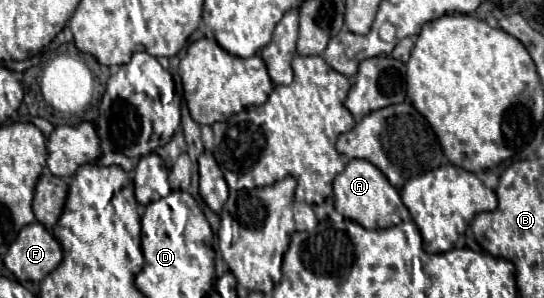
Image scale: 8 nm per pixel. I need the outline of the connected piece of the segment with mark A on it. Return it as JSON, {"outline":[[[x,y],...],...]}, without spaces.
{"outline":[[[351,160],[345,170],[333,180],[335,210],[345,218],[361,224],[363,228],[391,228],[403,222],[403,216],[409,220],[409,212],[403,206],[397,188],[389,184],[379,168],[367,160]]]}

